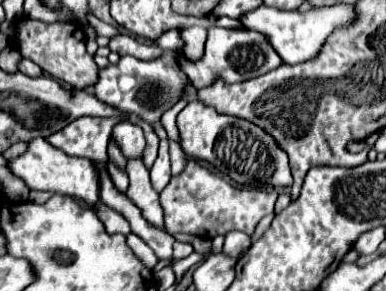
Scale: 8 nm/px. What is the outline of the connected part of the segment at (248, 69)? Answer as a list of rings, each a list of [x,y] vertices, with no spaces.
[[[208,29],[208,39],[204,45],[204,53],[198,61],[188,61],[186,55],[178,55],[180,69],[196,89],[210,87],[214,81],[222,79],[228,85],[250,81],[254,77],[260,77],[276,67],[282,65],[282,59],[276,55],[276,51],[268,45],[264,35],[248,29]]]

